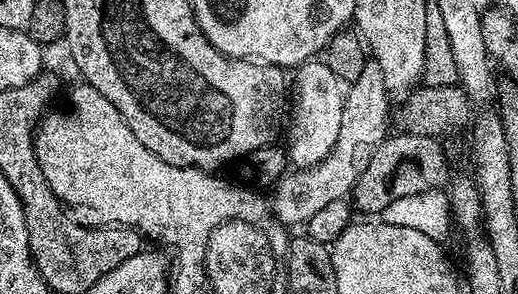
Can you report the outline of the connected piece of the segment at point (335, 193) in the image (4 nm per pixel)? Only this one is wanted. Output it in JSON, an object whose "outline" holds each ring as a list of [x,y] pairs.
{"outline":[[[367,62],[363,66],[363,74],[348,85],[343,102],[343,122],[339,122],[339,138],[335,138],[335,146],[323,158],[323,162],[311,168],[290,171],[272,189],[271,211],[281,224],[287,228],[306,225],[316,211],[328,203],[344,200],[350,195],[352,188],[371,162],[371,154],[385,141],[391,132],[391,97],[383,82],[383,70],[379,70],[376,62]]]}

